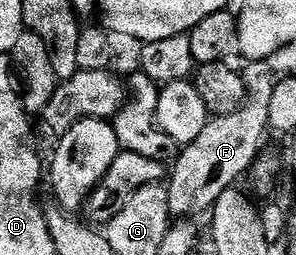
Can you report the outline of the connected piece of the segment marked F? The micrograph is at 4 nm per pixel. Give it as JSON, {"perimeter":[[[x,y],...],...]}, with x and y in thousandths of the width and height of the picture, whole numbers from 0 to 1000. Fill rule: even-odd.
{"perimeter":[[[838,239],[831,255],[814,275],[834,349],[821,416],[801,424],[801,439],[774,439],[774,455],[716,459],[679,533],[608,584],[601,620],[574,655],[561,733],[571,816],[595,859],[659,847],[645,839],[672,839],[682,824],[709,827],[733,769],[784,741],[804,718],[794,710],[845,671],[861,624],[892,584],[889,537],[909,525],[909,392],[922,392],[936,286],[929,290],[912,239]]]}

